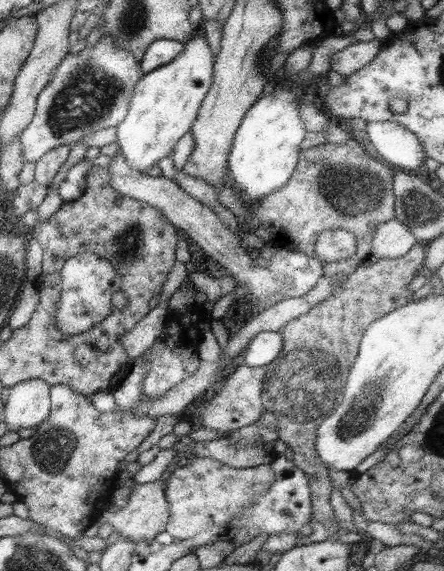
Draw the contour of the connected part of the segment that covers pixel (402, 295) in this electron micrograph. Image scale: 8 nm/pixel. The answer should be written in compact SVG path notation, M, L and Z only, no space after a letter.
M417 240L405 255L395 259L378 258L371 265L357 266L339 290L280 329L283 346L275 359L265 366L260 395L263 410L273 414L277 421L278 440L293 450L291 462L307 476L312 516L328 532L327 539L336 533L333 525L338 519L330 504L328 469L319 462L314 451L317 427L335 410L367 326L411 298L413 291L409 284L421 271L426 243Z

